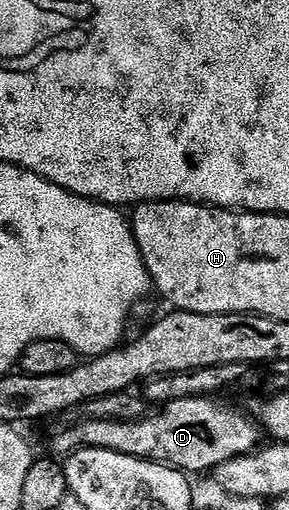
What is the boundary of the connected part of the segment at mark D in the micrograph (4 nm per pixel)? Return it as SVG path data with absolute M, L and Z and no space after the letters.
M210 397L173 400L137 420L97 420L87 418L80 426L63 430L51 442L50 453L70 456L80 447L88 450L108 450L125 456L172 466L194 476L202 470L213 472L221 464L237 456L253 454L260 449L261 427L254 418L227 406L218 406Z

